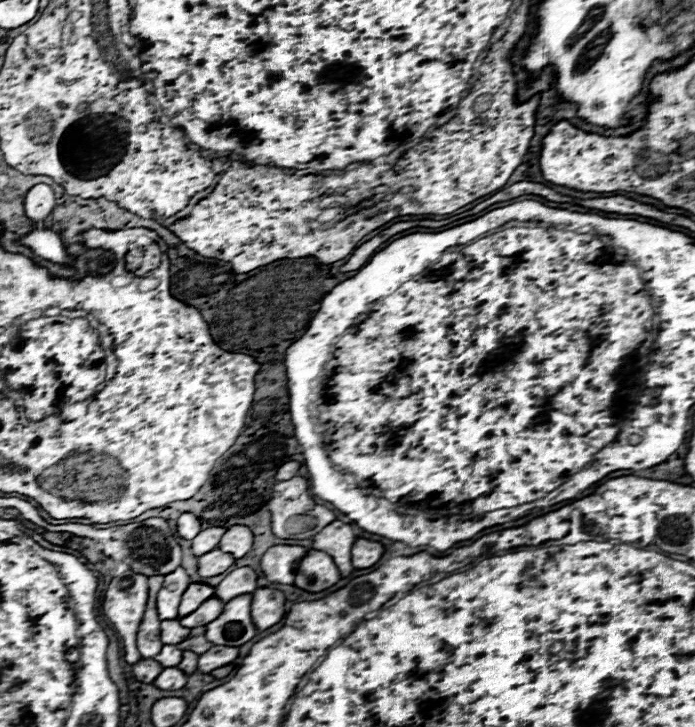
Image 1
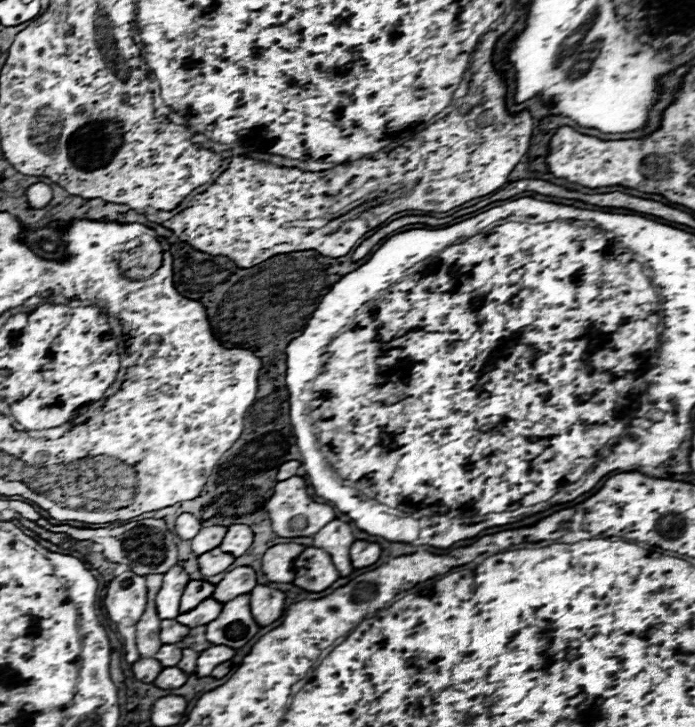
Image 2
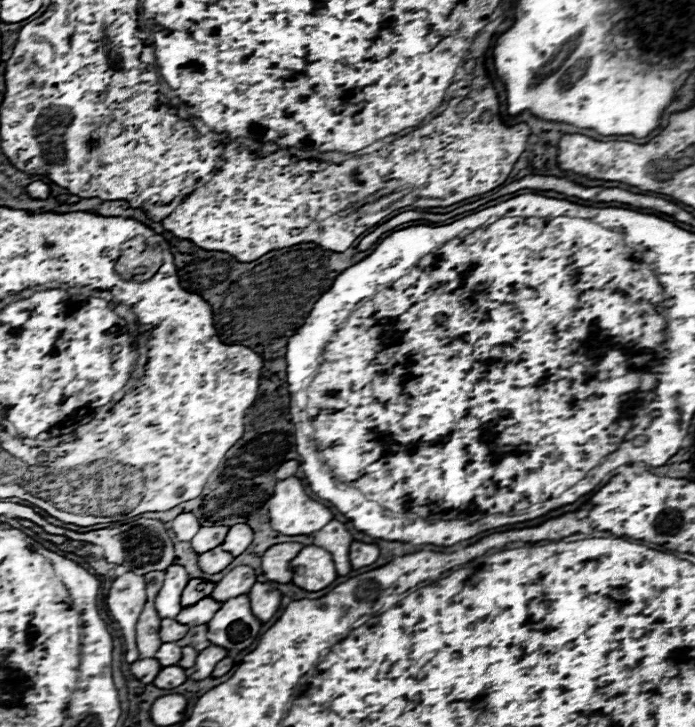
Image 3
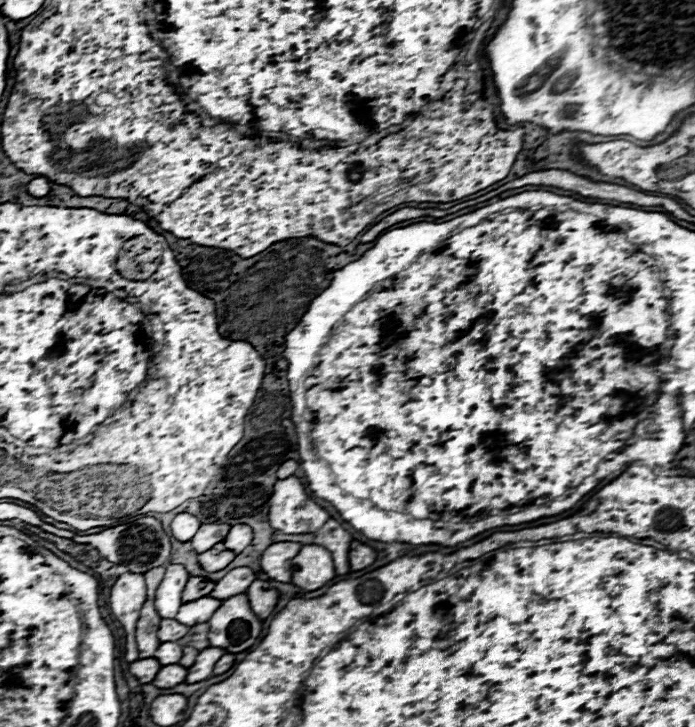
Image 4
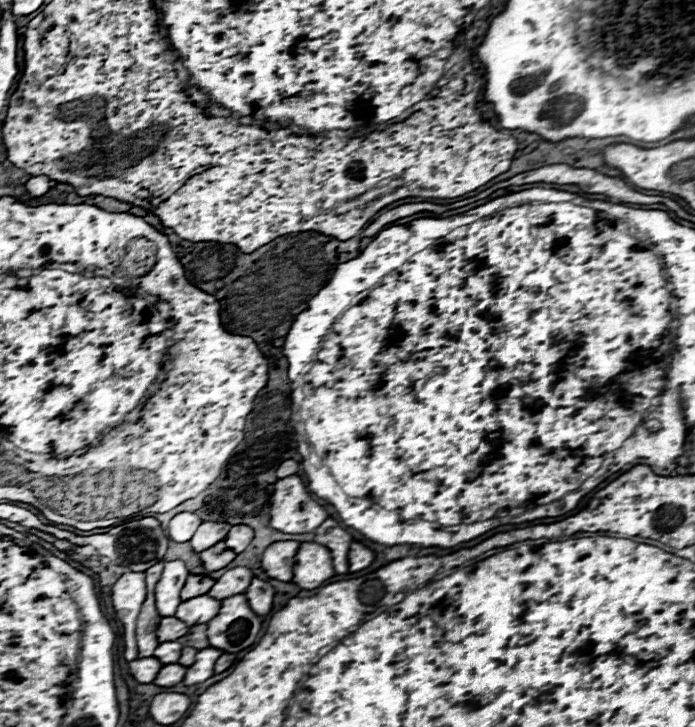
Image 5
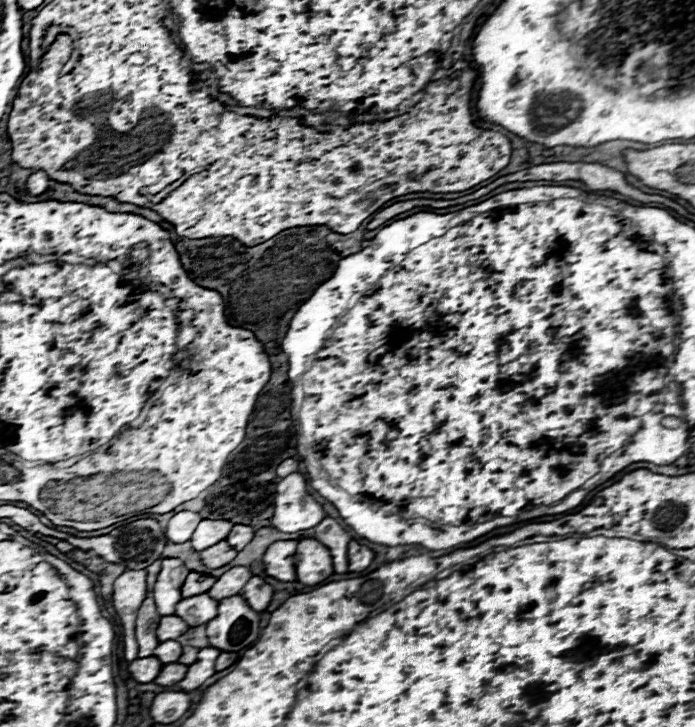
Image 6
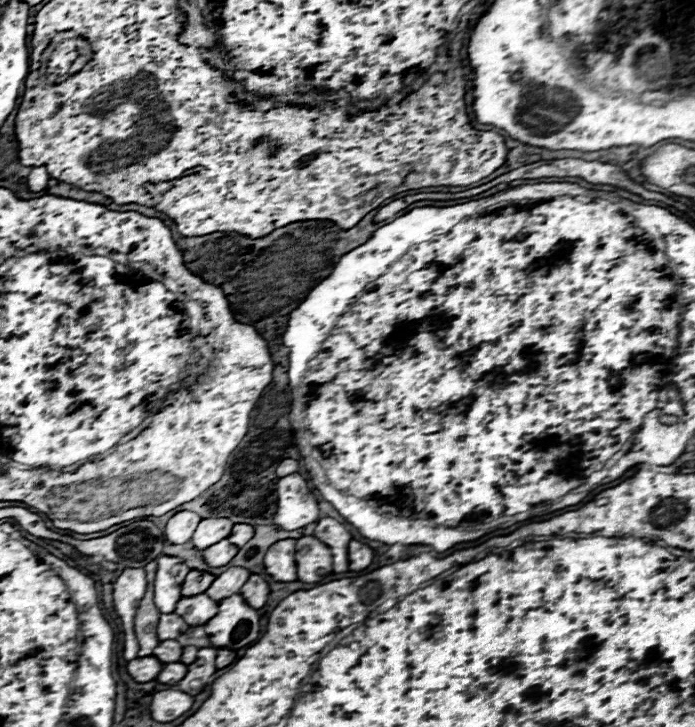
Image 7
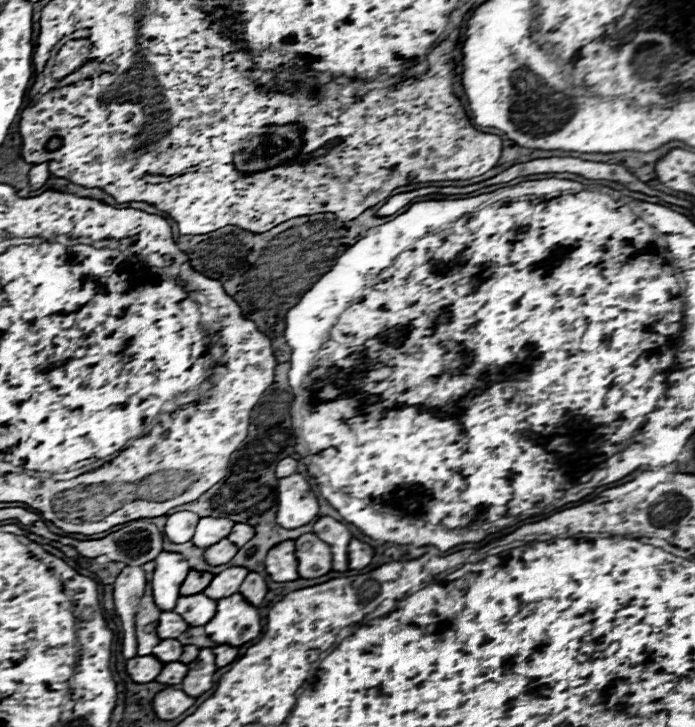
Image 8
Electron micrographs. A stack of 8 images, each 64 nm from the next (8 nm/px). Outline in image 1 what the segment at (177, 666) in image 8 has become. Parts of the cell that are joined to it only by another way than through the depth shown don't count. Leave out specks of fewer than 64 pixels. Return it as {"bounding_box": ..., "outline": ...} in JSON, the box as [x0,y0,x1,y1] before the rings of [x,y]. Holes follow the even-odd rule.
{"bounding_box":[154,668,188,690],"outline":[[[164,668],[158,680],[154,680],[154,686],[158,686],[160,690],[180,690],[186,686],[186,682],[188,676],[180,668]]]}

